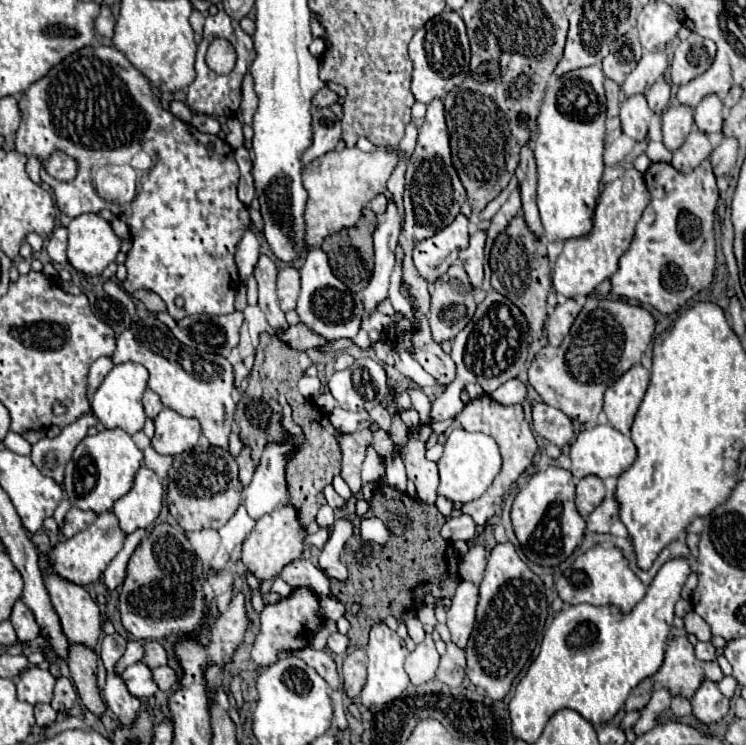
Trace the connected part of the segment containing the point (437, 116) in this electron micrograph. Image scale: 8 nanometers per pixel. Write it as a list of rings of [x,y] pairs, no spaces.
[[[435,99],[433,103],[427,105],[427,115],[423,119],[419,137],[417,137],[417,147],[415,153],[411,155],[407,163],[407,175],[405,175],[405,225],[399,237],[399,243],[403,245],[407,257],[403,259],[403,281],[411,285],[411,293],[417,297],[417,307],[427,313],[429,311],[429,285],[425,279],[421,279],[411,263],[411,251],[413,243],[419,243],[421,239],[435,235],[439,229],[447,227],[453,223],[457,213],[461,211],[461,205],[467,199],[467,191],[463,183],[459,181],[459,175],[453,167],[451,161],[451,151],[449,151],[449,133],[445,125],[445,115],[443,115],[443,103]]]

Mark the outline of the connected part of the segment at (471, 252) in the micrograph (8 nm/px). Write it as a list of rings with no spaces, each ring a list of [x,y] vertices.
[[[477,231],[471,235],[469,247],[459,253],[459,259],[463,261],[463,267],[475,287],[483,283],[483,259],[485,259],[485,241],[487,231]]]

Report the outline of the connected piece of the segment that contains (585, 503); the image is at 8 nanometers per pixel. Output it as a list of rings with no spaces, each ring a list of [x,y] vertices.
[[[589,475],[585,479],[581,479],[577,483],[577,495],[575,495],[575,505],[577,505],[577,511],[587,517],[605,497],[605,487],[603,487],[603,481],[597,479],[595,475]]]

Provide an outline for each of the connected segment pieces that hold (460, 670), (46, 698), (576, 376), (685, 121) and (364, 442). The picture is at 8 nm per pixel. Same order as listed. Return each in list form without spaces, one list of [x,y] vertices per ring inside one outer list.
[[[437,623],[435,629],[439,631],[441,639],[447,645],[445,655],[441,657],[441,665],[437,671],[437,679],[449,687],[459,687],[465,677],[465,651],[459,649],[451,639],[449,639],[449,629],[445,623]]]
[[[29,667],[15,679],[15,685],[17,685],[17,699],[27,701],[31,705],[49,703],[53,697],[55,677],[47,669]]]
[[[587,297],[563,347],[545,347],[529,367],[529,383],[539,397],[585,425],[595,423],[603,407],[603,393],[623,373],[641,361],[653,339],[655,319],[639,305]]]
[[[671,105],[669,109],[663,111],[661,119],[663,119],[663,145],[669,151],[677,151],[693,129],[693,111],[689,107]]]
[[[361,429],[355,433],[339,433],[337,439],[341,443],[341,453],[343,453],[341,477],[349,483],[351,491],[357,493],[363,485],[359,471],[361,471],[361,463],[365,459],[365,447],[371,443],[371,431]]]

